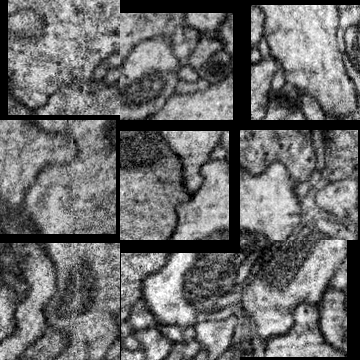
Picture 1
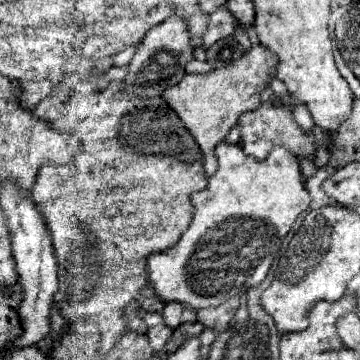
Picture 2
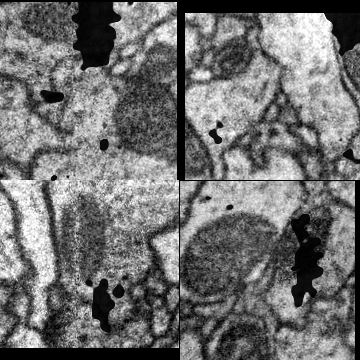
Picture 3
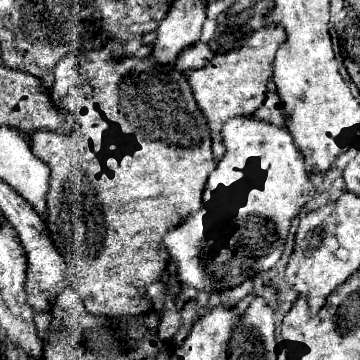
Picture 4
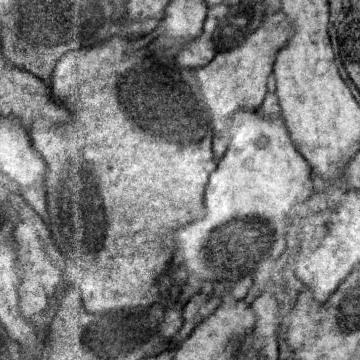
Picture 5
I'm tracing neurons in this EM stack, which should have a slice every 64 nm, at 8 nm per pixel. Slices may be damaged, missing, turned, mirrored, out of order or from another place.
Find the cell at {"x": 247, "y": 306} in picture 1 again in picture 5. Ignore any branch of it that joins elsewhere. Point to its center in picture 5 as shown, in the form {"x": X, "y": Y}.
{"x": 334, "y": 243}

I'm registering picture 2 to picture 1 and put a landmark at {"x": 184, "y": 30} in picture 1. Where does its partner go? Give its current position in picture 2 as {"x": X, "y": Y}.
{"x": 192, "y": 17}

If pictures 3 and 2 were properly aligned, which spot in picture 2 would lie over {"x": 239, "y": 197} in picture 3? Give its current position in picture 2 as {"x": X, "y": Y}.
{"x": 245, "y": 196}

